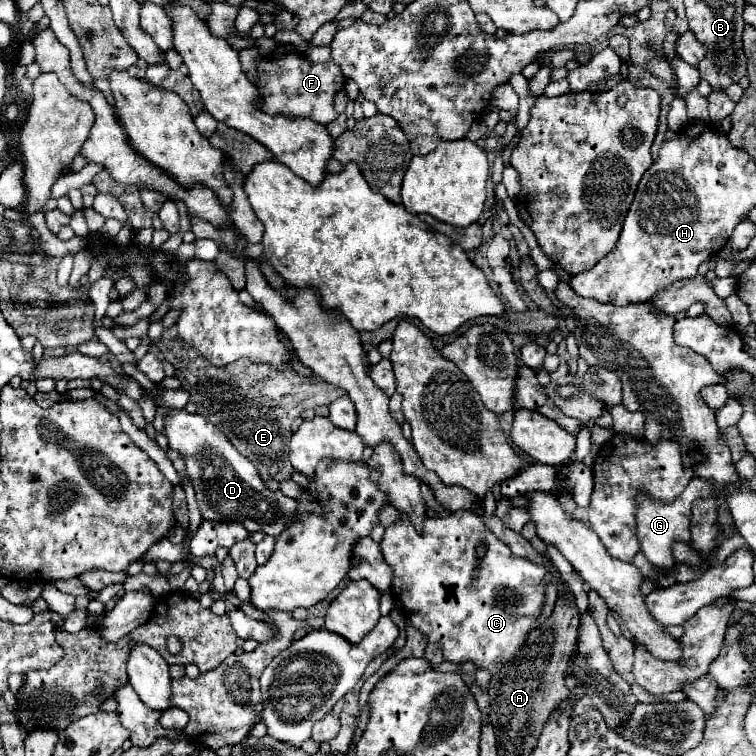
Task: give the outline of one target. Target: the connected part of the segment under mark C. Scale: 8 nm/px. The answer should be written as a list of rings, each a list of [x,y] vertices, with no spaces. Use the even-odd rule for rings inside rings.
[[[455,511],[455,513],[447,515],[445,519],[431,519],[431,517],[427,517],[427,519],[425,519],[425,531],[423,531],[423,533],[417,533],[417,531],[413,529],[409,517],[407,517],[407,515],[401,515],[401,521],[397,521],[397,523],[391,525],[391,527],[387,527],[385,537],[383,537],[383,543],[381,543],[381,551],[383,551],[383,555],[385,555],[385,561],[391,565],[393,573],[395,573],[395,575],[393,575],[393,587],[391,587],[391,593],[397,595],[397,597],[395,597],[395,603],[399,603],[399,605],[405,609],[407,619],[409,619],[421,633],[425,633],[431,643],[439,643],[439,645],[441,645],[443,655],[445,655],[447,661],[461,663],[463,659],[471,659],[479,669],[487,669],[489,673],[497,673],[497,671],[517,653],[517,649],[525,643],[527,633],[531,631],[531,625],[535,623],[535,619],[539,617],[539,613],[541,613],[541,609],[543,609],[543,601],[545,601],[545,589],[543,589],[545,567],[539,567],[539,565],[535,565],[535,563],[527,563],[527,559],[523,559],[523,557],[515,557],[515,555],[511,553],[511,549],[505,547],[505,543],[501,543],[501,541],[485,527],[485,523],[479,519],[479,515],[475,515],[475,513],[471,513],[471,511]],[[481,541],[487,543],[487,555],[481,559],[481,563],[477,563],[477,555],[475,555],[475,553],[477,553],[477,545],[479,545]]]

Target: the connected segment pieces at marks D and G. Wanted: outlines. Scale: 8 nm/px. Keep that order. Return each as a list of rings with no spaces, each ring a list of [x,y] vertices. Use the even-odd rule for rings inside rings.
[[[187,409],[169,411],[165,417],[165,431],[171,449],[179,451],[187,465],[187,477],[195,487],[195,497],[203,519],[223,523],[237,521],[249,533],[261,531],[265,535],[277,537],[283,533],[287,523],[295,517],[297,501],[285,497],[281,491],[269,491],[261,481],[257,469],[243,457],[213,423],[203,419],[203,415],[187,413]]]
[[[691,479],[691,483],[687,485],[687,489],[679,495],[679,499],[671,505],[663,505],[657,501],[651,501],[645,493],[637,499],[639,507],[637,507],[637,537],[643,549],[643,555],[657,567],[663,569],[671,569],[673,567],[673,555],[671,555],[671,547],[675,541],[683,541],[683,543],[691,543],[689,539],[689,525],[691,525],[691,503],[699,497],[709,495],[713,489],[711,483],[705,483],[703,479]]]

